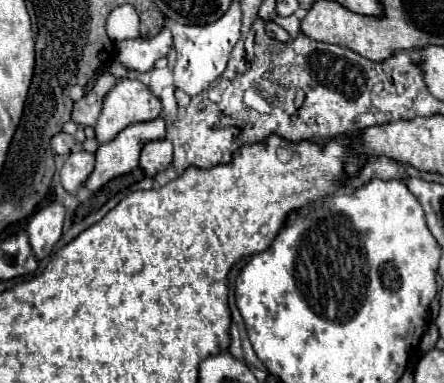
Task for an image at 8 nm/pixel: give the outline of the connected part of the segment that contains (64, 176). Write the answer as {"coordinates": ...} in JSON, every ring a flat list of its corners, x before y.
{"coordinates":[[83,149,71,153,61,169,61,185,67,193,75,195,95,169,95,157]]}

